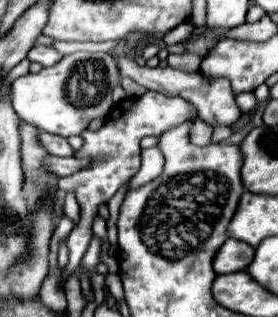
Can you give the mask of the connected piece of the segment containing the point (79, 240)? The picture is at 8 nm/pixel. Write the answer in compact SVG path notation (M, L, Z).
M146 91L142 97L132 97L132 99L124 99L118 105L114 105L110 117L106 119L104 127L100 131L84 131L82 139L84 145L76 151L74 157L80 159L92 159L92 163L70 175L64 179L58 179L58 189L62 191L72 191L76 195L76 201L80 203L80 223L72 229L66 245L68 245L68 265L64 267L62 275L60 275L60 287L64 287L66 279L76 271L76 267L82 261L82 255L88 249L88 243L92 239L92 221L98 217L98 207L102 203L108 203L114 193L128 183L140 169L140 141L146 135L162 135L164 131L192 119L196 115L196 109L180 99L180 97L168 97L156 91Z

